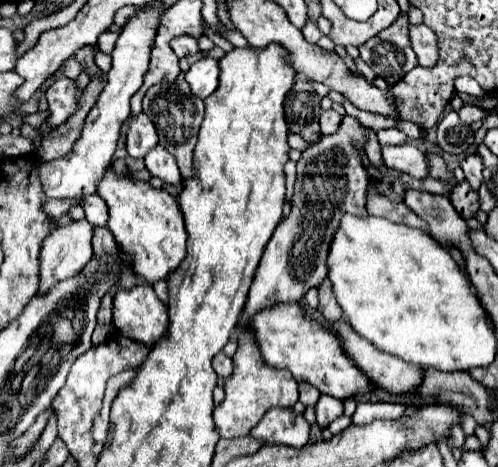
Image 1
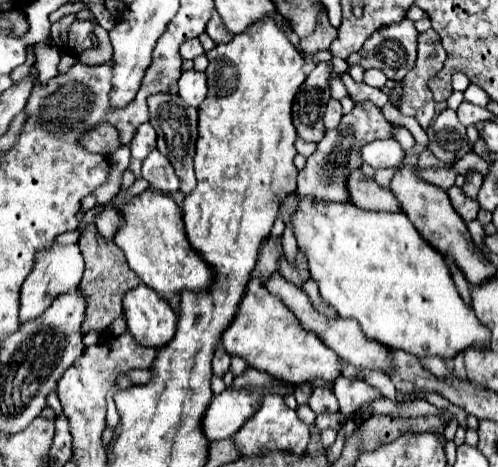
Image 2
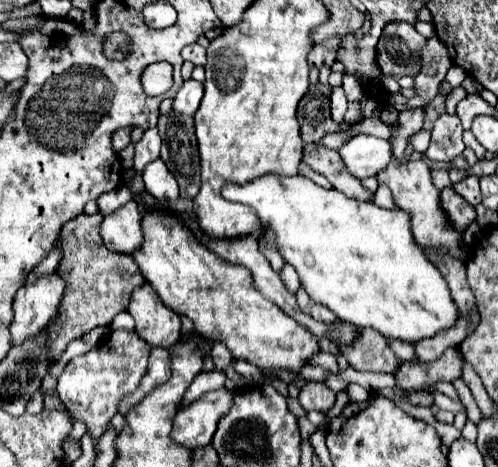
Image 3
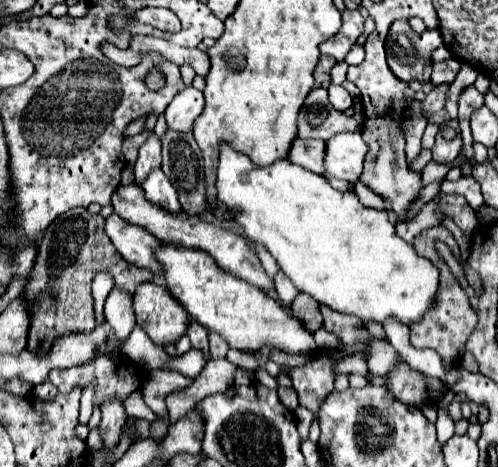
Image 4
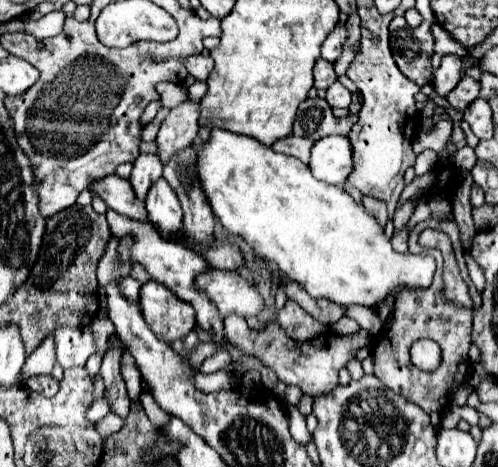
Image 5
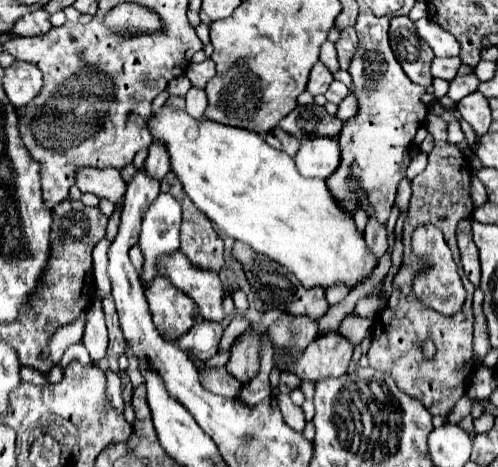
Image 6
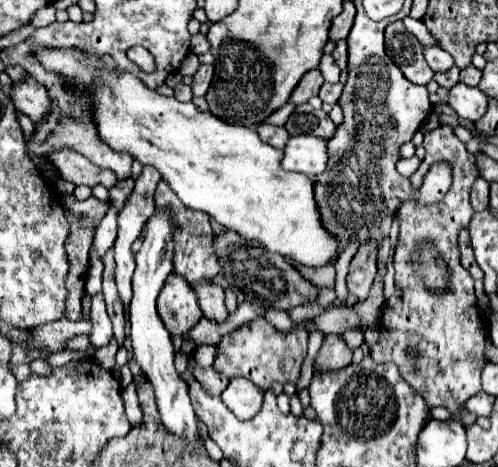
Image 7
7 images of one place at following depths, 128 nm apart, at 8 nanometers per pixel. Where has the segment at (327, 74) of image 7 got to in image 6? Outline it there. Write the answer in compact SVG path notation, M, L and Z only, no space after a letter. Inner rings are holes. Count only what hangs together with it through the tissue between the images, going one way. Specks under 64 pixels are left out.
M326 40L320 48L320 60L330 68L330 72L338 70L338 58L336 58L336 48L330 40Z

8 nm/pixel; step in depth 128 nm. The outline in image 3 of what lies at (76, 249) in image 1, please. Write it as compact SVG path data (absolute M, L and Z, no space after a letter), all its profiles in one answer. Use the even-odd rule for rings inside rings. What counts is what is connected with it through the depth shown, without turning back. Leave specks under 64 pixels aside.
M58 272L40 276L36 282L18 290L14 298L14 324L10 328L12 344L20 344L40 328L48 326L60 308L64 290L66 282Z

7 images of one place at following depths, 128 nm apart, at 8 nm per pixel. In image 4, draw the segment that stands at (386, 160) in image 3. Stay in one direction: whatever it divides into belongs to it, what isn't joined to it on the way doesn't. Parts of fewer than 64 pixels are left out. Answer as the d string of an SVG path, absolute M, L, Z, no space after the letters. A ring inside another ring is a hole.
M360 132L336 134L328 140L326 176L356 184L362 174L362 164L368 154L368 144Z

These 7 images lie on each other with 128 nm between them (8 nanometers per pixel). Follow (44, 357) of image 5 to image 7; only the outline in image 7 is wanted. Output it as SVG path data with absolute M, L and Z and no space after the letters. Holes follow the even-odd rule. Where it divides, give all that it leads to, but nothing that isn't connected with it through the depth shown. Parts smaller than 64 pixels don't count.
M74 336L74 338L64 342L64 348L68 348L68 350L88 350L90 340L88 340L88 336Z

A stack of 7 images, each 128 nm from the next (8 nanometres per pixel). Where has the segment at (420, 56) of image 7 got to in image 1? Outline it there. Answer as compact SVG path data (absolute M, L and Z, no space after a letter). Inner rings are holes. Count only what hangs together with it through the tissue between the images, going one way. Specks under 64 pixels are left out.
M400 12L390 28L358 48L360 58L368 62L376 76L384 78L390 86L400 82L414 66L418 66L408 40L408 26L408 16Z

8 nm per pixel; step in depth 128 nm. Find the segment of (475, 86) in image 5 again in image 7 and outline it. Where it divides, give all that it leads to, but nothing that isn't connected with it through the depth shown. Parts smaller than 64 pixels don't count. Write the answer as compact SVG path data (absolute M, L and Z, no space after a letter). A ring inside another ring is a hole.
M468 66L460 72L460 82L468 84L468 86L478 86L480 78L482 78L482 72L476 66Z

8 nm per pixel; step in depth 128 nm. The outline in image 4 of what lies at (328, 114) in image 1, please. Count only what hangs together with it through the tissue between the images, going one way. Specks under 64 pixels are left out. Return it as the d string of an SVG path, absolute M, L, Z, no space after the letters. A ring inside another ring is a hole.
M330 84L328 94L330 94L330 102L332 102L332 106L334 106L338 112L346 112L346 110L352 106L352 96L350 96L342 86L334 86L334 84Z

